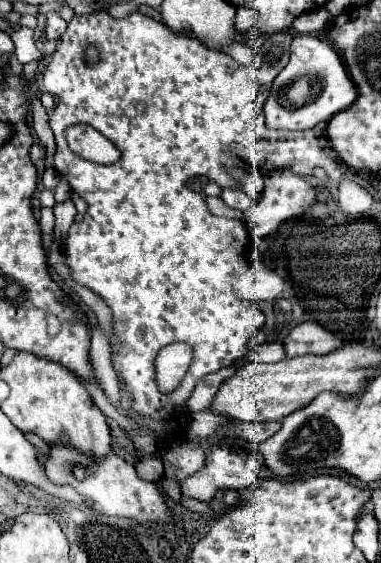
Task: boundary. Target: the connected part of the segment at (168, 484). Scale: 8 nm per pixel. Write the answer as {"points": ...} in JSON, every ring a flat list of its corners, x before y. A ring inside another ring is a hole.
{"points":[[162,478,161,479,161,485,166,492,166,494,174,501,174,502,180,502,180,499,182,497,180,487,176,483,176,481,168,478]]}

